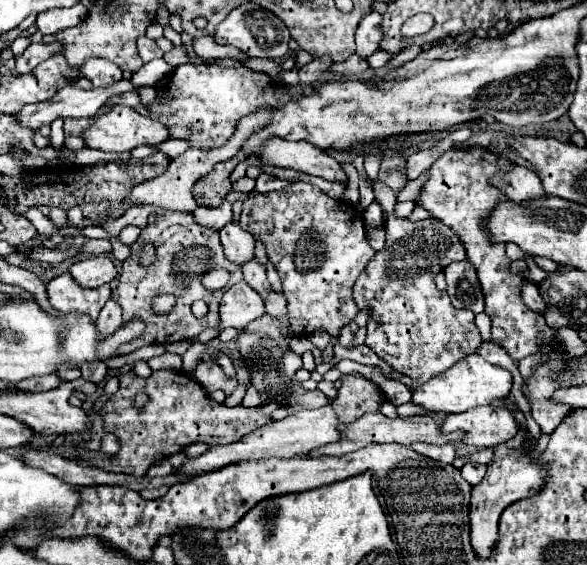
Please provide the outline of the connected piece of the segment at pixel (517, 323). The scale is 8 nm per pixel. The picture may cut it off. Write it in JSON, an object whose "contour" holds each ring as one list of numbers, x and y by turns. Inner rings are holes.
{"contour":[[449,149,427,169,427,181,421,187,415,203,427,209,435,219,451,227,461,237,467,249,467,259,477,269,477,277,485,295,485,313,493,321,491,341,501,345,511,355,511,359,521,361,523,357,533,355,539,345,547,343,555,331,539,313,527,309,527,305,521,301,519,293,523,279,507,273,509,259,505,255,505,245,491,243,485,229,485,221,489,219,493,207,505,199,503,191,491,183,491,177,501,171,511,171,511,165,513,163,509,163,509,159,489,149]]}

